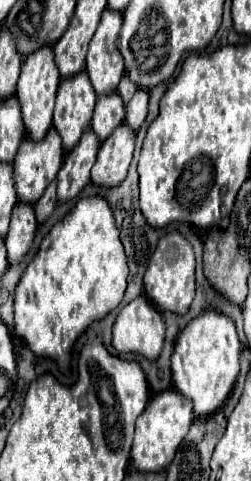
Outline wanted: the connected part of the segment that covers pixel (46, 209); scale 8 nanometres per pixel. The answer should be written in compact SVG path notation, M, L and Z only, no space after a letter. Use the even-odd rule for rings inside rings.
M50 182L48 188L44 190L42 198L34 204L34 212L36 212L38 222L44 222L52 214L54 206L56 206L56 182Z

